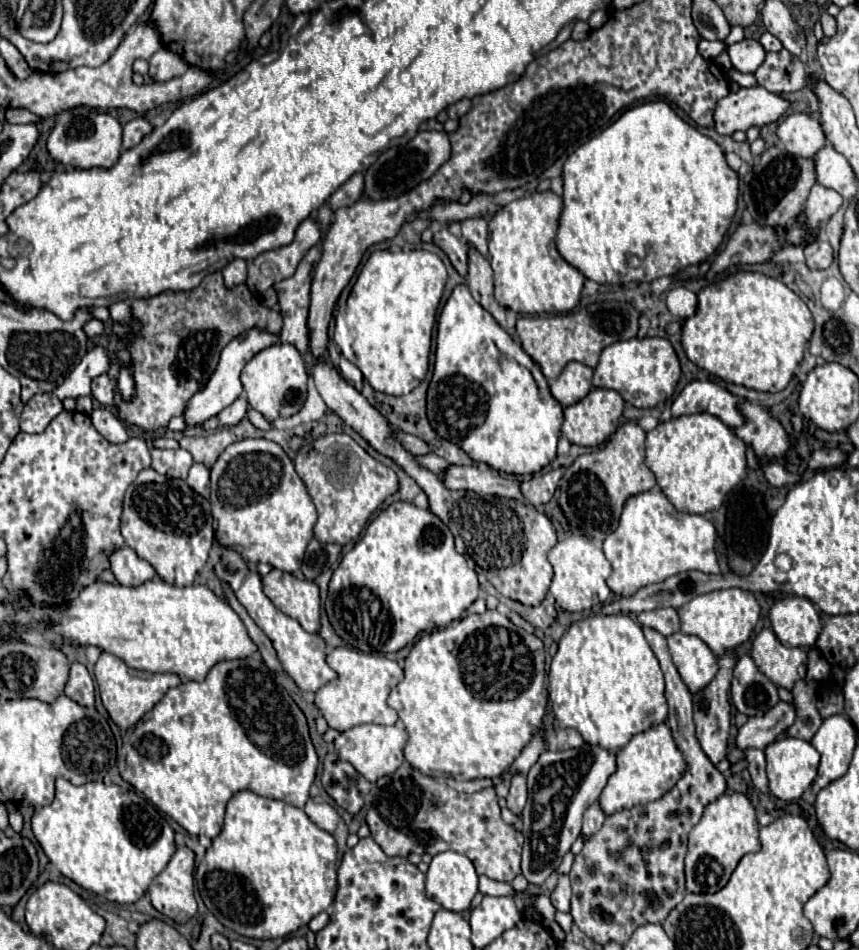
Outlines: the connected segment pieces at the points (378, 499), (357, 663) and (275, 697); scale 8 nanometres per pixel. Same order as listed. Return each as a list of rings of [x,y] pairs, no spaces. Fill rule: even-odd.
[[[324,434],[312,444],[300,448],[298,456],[294,458],[296,472],[308,488],[308,494],[318,510],[318,522],[314,526],[314,536],[320,542],[336,542],[348,544],[354,540],[362,528],[366,526],[368,518],[380,508],[380,504],[398,490],[398,476],[392,468],[384,466],[382,462],[374,460],[362,446],[358,446],[348,434]],[[338,444],[344,446],[346,458],[328,458],[326,450],[338,450]]]
[[[334,648],[328,652],[328,666],[338,672],[338,680],[316,692],[316,704],[328,726],[344,732],[360,724],[396,724],[398,714],[386,704],[390,690],[404,678],[402,668],[382,654],[364,654],[354,648]]]
[[[258,654],[242,660],[218,662],[202,682],[190,680],[168,690],[148,716],[126,734],[120,753],[118,756],[117,752],[118,770],[136,792],[150,798],[190,834],[204,834],[208,838],[220,834],[226,804],[230,796],[240,790],[252,790],[258,796],[304,808],[318,768],[306,716],[296,706],[286,686],[282,686],[276,672],[266,668]]]

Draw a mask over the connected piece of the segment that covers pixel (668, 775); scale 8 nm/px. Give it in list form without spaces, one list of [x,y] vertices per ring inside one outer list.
[[[666,724],[654,726],[642,734],[636,734],[624,748],[618,750],[618,768],[606,782],[606,788],[602,790],[598,804],[604,810],[604,814],[610,816],[624,808],[658,800],[680,780],[684,770],[686,762],[674,744],[670,728]]]

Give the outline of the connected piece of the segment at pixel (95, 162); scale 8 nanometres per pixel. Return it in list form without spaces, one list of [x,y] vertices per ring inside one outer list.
[[[78,106],[54,116],[54,128],[48,136],[46,148],[50,156],[74,168],[110,168],[116,164],[122,150],[122,126],[110,114],[90,114],[90,108]]]

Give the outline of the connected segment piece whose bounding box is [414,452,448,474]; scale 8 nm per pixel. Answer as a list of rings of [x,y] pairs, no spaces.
[[[432,452],[430,454],[426,454],[426,456],[414,456],[414,460],[422,466],[422,468],[428,468],[430,472],[434,472],[434,474],[442,474],[444,470],[446,470],[446,460],[442,460],[440,456],[434,456]]]

